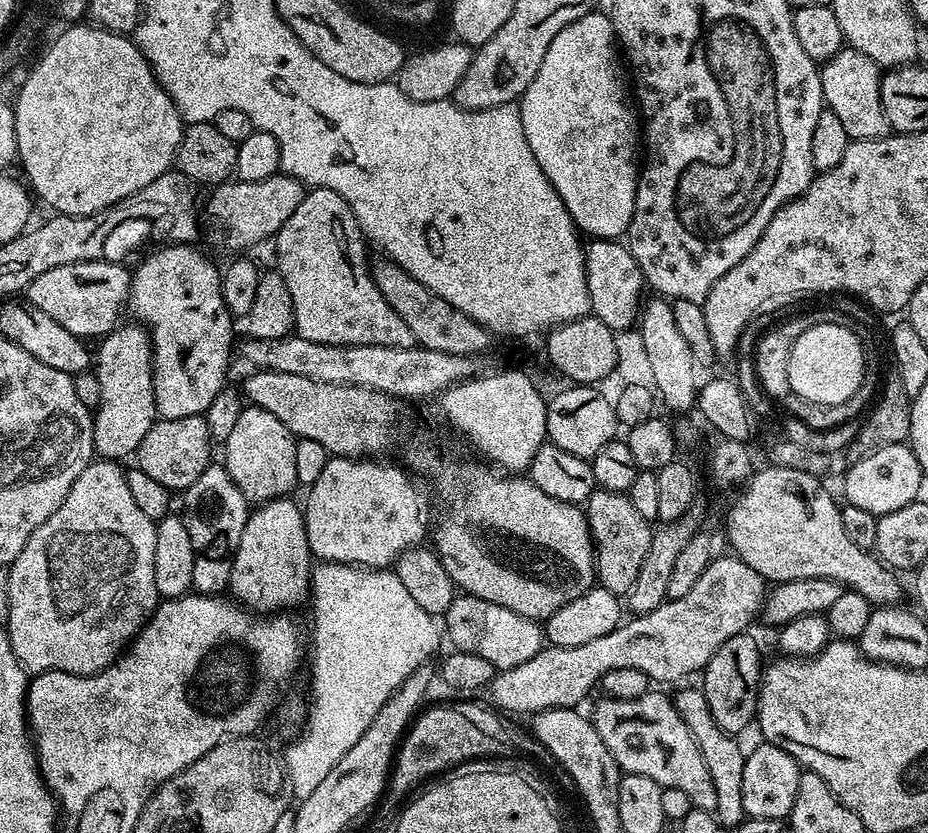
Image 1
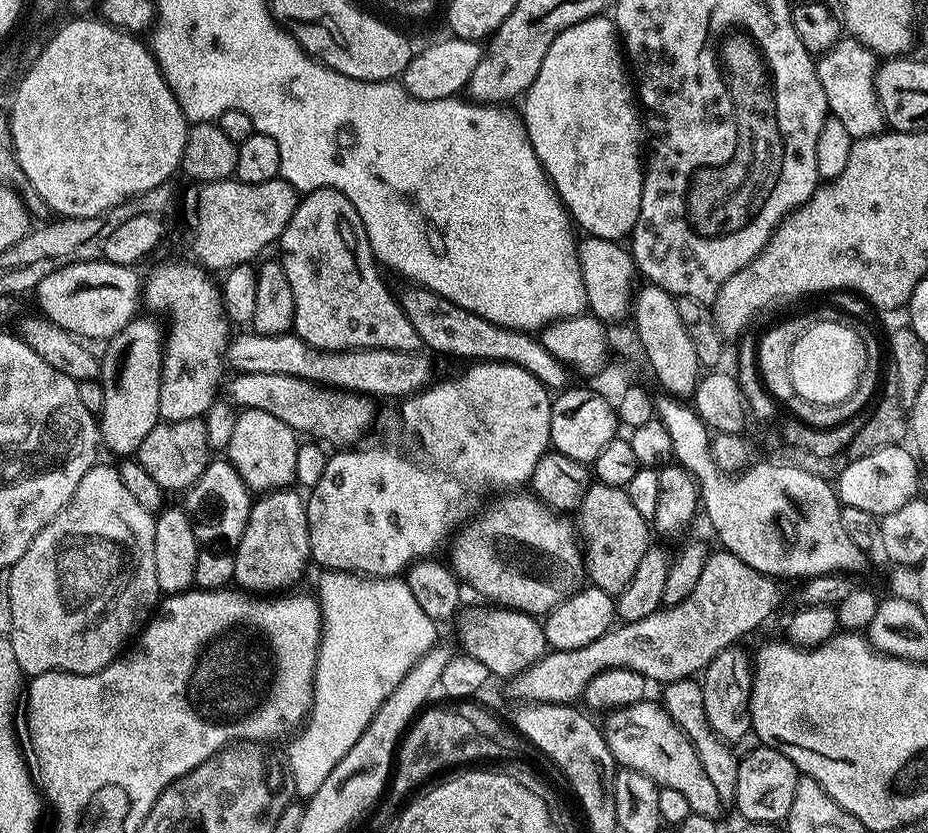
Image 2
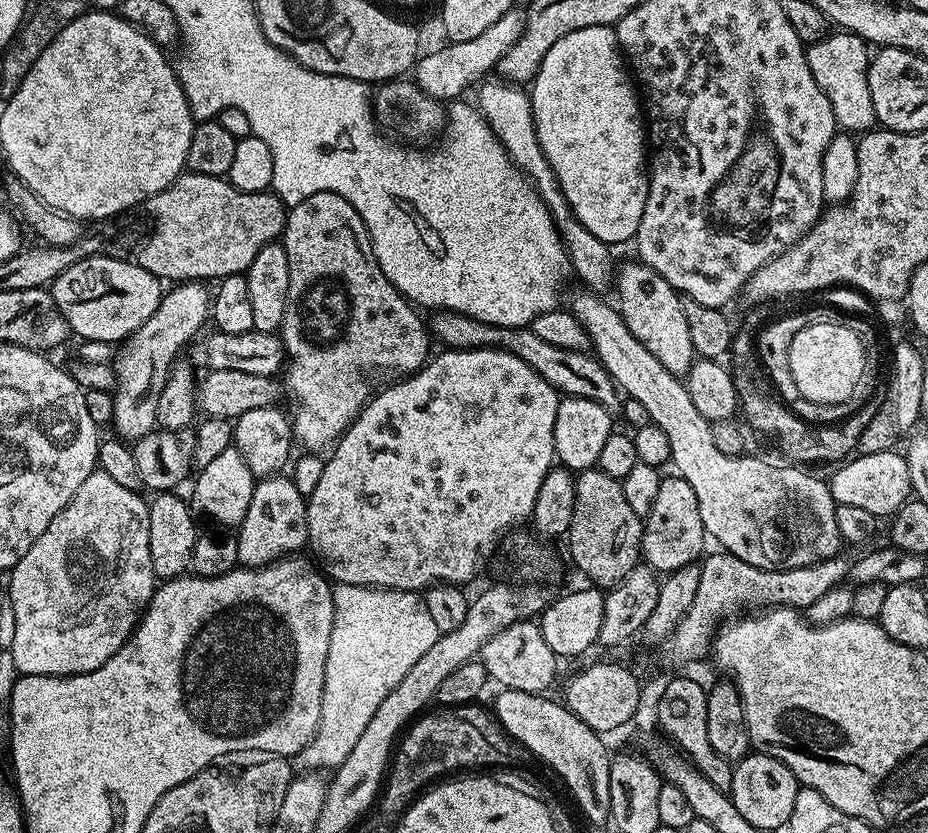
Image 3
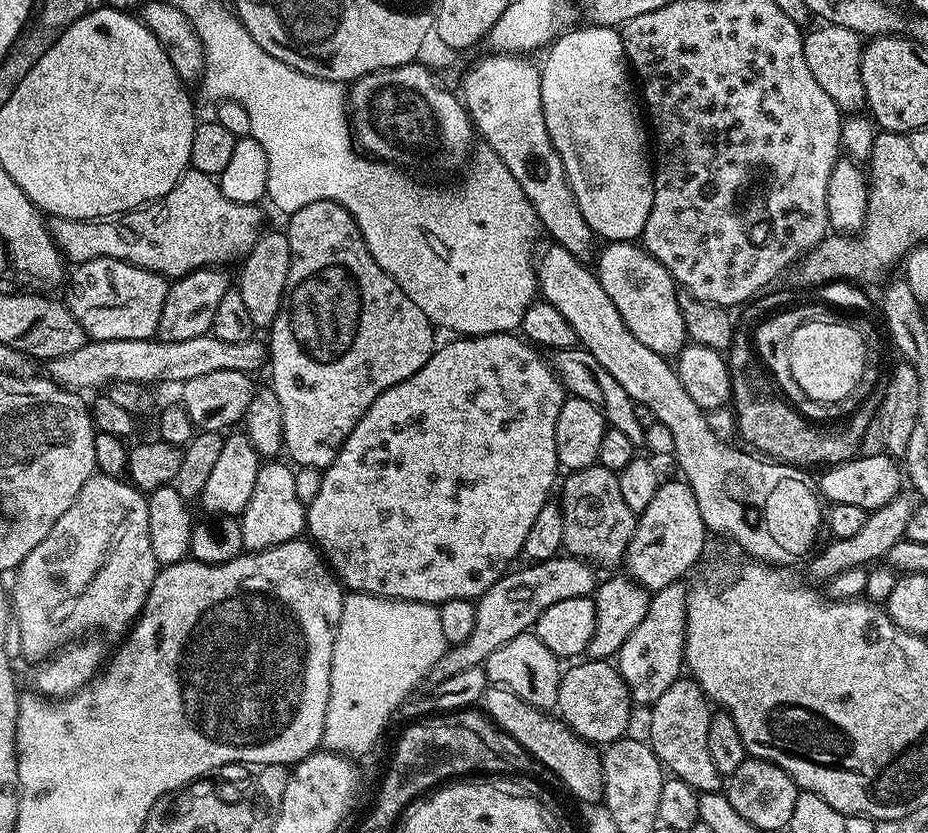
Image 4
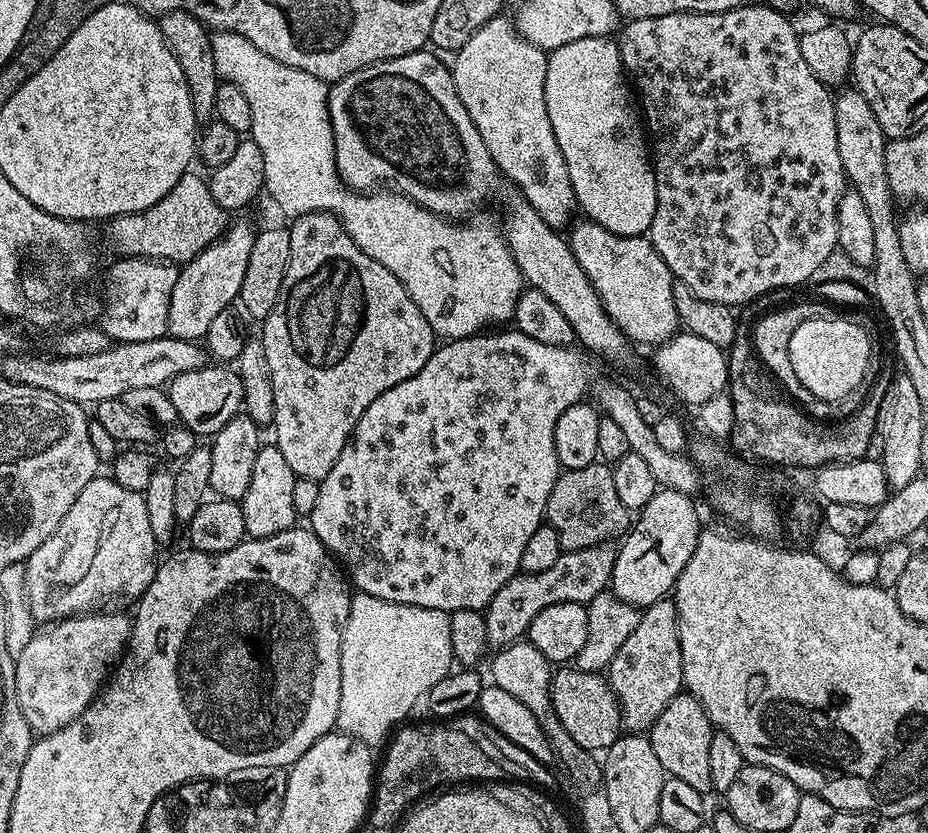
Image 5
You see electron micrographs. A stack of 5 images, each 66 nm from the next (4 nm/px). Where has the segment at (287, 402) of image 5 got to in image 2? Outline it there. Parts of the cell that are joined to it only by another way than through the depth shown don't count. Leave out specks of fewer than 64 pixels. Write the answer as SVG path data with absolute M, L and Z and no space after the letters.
M319 188L307 193L297 203L294 214L278 241L278 259L286 270L290 290L294 290L294 318L292 328L295 335L310 347L322 352L351 352L357 348L385 348L394 352L414 352L421 347L418 330L406 318L399 299L384 285L380 277L381 265L376 263L370 238L358 210L338 190Z

